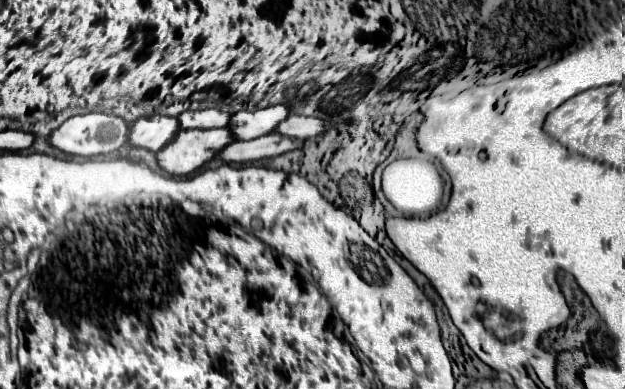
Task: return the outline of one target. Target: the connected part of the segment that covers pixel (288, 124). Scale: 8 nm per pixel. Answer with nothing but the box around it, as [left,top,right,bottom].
[274,115,326,139]

